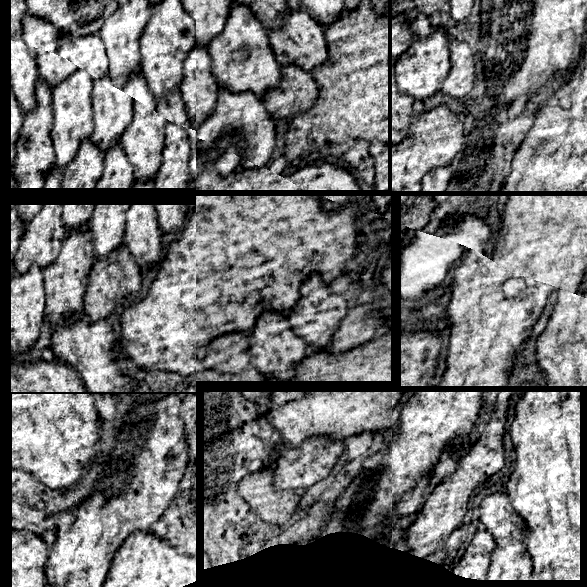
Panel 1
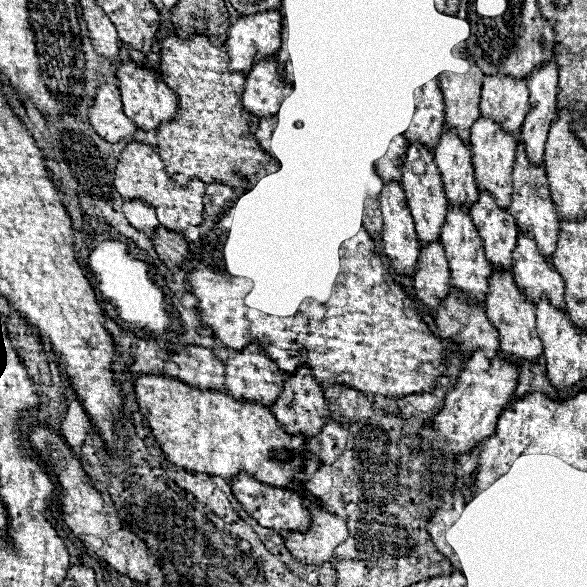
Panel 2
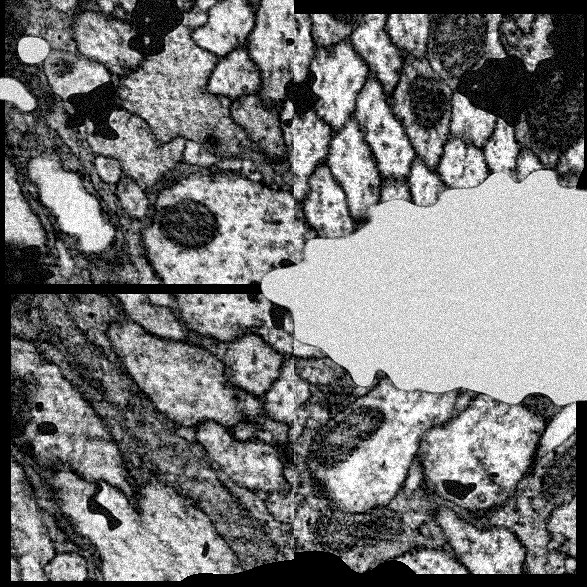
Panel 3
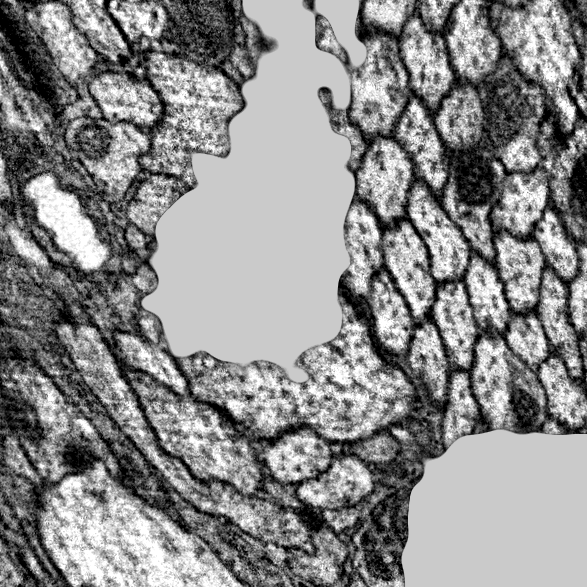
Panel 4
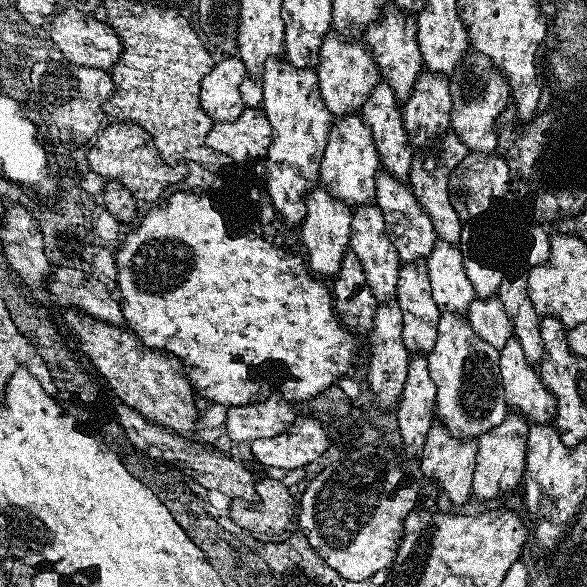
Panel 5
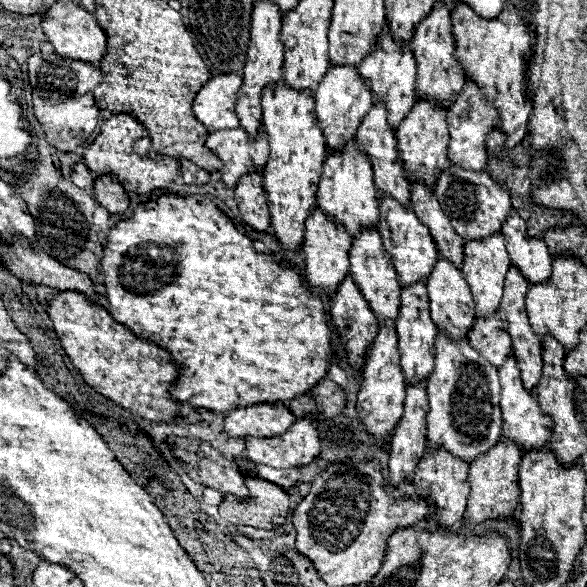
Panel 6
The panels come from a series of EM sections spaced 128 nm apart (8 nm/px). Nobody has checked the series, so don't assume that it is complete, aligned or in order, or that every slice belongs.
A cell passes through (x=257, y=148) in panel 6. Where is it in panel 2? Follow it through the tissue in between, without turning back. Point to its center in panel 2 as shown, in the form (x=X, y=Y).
(x=265, y=96)

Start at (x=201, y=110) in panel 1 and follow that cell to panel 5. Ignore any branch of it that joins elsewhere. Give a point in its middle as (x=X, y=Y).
(x=378, y=258)

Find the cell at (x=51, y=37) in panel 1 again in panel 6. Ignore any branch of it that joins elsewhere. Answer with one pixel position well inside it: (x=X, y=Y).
(x=532, y=257)

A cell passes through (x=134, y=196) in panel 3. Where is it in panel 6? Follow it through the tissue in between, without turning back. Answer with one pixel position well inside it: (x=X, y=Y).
(x=108, y=192)

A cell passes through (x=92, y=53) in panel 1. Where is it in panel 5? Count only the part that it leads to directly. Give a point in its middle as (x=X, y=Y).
(x=475, y=189)

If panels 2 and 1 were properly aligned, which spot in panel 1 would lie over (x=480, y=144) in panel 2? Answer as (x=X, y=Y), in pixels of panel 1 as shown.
(x=89, y=109)

